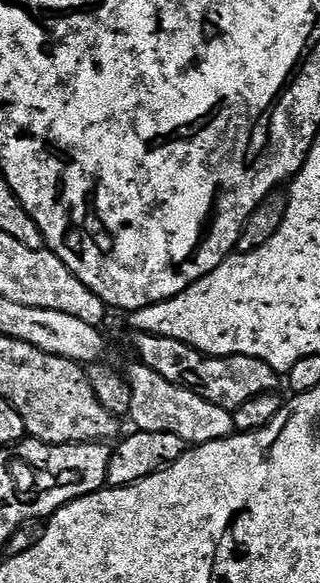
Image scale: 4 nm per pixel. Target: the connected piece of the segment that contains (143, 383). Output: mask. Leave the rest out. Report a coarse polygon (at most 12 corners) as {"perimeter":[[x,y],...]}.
{"perimeter":[[126,370],[136,430],[201,446],[234,432],[232,411]]}

